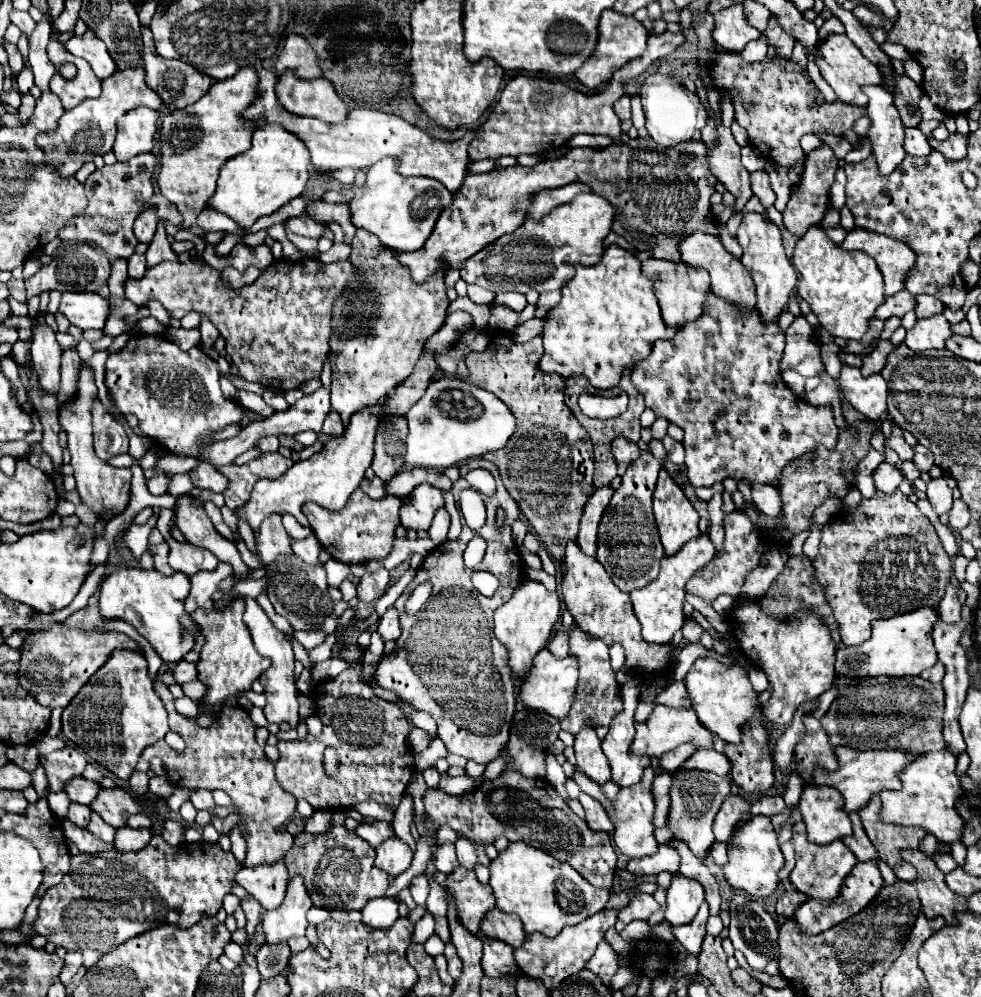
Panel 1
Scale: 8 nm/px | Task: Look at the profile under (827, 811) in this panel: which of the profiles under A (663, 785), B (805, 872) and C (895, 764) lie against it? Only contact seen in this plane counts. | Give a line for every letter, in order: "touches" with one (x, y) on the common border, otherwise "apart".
A: apart
B: touches (817, 843)
C: touches (838, 790)

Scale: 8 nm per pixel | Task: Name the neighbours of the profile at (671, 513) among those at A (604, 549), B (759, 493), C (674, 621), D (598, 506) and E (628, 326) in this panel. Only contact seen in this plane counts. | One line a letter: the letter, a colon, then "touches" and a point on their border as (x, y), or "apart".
A: touches (654, 515)
B: apart
C: touches (682, 545)
D: apart
E: apart

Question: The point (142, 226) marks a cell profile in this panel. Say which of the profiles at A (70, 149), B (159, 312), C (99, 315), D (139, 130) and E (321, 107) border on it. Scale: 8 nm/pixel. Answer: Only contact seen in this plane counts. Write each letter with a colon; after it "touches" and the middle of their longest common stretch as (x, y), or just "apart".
A: apart
B: apart
C: apart
D: apart
E: apart

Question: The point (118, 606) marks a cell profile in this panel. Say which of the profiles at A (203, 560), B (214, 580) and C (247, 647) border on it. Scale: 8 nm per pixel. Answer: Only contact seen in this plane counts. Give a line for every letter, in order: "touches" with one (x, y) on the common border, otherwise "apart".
A: touches (182, 571)
B: touches (188, 595)
C: touches (196, 622)

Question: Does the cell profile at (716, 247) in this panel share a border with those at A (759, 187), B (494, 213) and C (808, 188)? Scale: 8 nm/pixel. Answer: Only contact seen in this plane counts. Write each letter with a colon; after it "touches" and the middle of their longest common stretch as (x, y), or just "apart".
A: apart
B: touches (688, 234)
C: apart

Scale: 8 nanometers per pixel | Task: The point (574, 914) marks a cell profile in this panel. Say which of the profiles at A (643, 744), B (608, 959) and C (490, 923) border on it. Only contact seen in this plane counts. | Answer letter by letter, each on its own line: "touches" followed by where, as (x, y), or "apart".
A: apart
B: apart
C: touches (517, 917)

